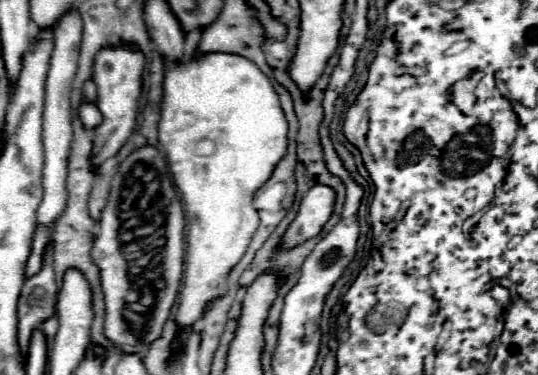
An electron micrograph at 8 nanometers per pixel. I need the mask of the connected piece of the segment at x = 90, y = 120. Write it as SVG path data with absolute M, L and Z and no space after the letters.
M85 98L85 100L81 102L81 106L79 106L79 118L81 118L81 124L83 124L87 130L97 128L97 126L101 124L101 120L103 120L97 104L95 104L93 100L87 100L87 98Z

